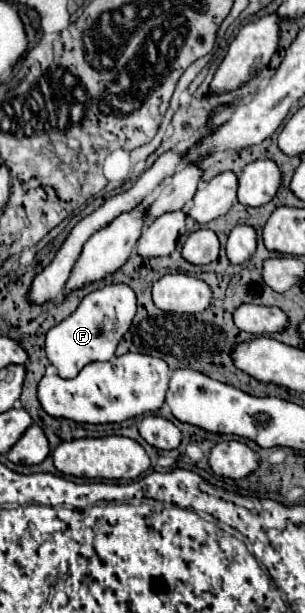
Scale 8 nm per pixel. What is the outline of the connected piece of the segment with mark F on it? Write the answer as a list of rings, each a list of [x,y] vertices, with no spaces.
[[[108,284],[84,296],[72,316],[46,334],[46,354],[62,378],[74,378],[90,362],[110,360],[120,338],[128,332],[136,314],[136,294],[128,284]]]

